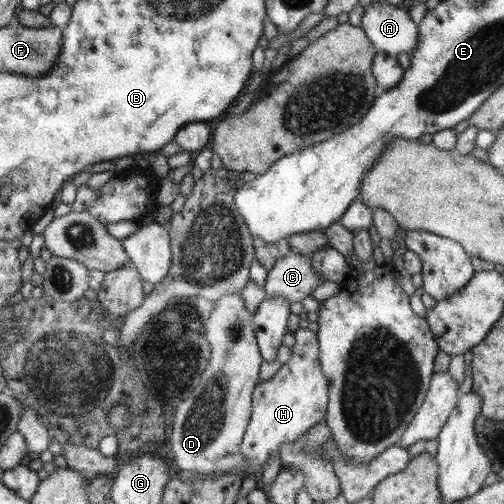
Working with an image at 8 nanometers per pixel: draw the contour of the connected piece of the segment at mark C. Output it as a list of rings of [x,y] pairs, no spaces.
[[[290,252],[275,260],[264,289],[267,296],[281,296],[291,303],[312,297],[311,293],[325,281],[313,268],[311,254]]]

